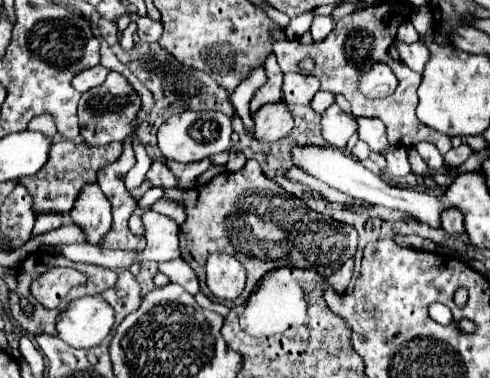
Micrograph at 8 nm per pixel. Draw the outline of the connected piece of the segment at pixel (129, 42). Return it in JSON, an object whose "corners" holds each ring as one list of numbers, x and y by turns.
{"corners":[[132,21,130,25,123,30,123,36,120,40,120,45,125,51,130,51,134,47,133,35,137,29,137,24]]}

